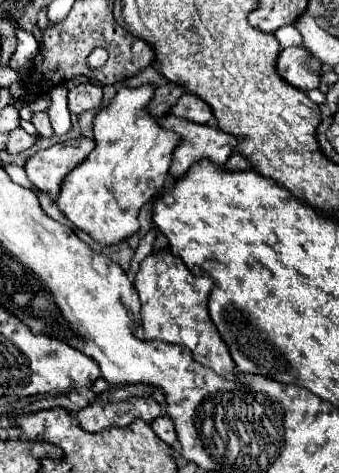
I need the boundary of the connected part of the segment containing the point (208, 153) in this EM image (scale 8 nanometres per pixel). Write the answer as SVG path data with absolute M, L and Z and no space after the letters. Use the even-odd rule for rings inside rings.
M164 115L158 119L158 125L180 135L180 143L172 153L172 177L182 177L196 161L210 159L214 165L224 167L226 159L236 147L236 139L230 133L224 133L218 127L198 125L174 115Z

